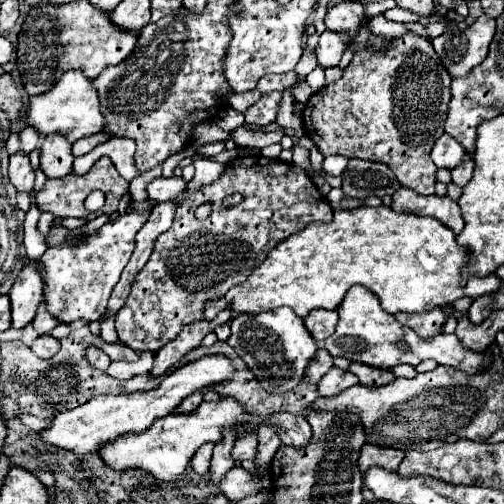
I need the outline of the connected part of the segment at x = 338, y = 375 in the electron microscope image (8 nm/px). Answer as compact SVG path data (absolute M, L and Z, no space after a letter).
M333 367L317 385L317 391L319 395L323 397L331 397L331 395L337 395L345 389L349 389L351 385L357 385L359 379L355 375L351 375L349 371L341 371L337 367Z

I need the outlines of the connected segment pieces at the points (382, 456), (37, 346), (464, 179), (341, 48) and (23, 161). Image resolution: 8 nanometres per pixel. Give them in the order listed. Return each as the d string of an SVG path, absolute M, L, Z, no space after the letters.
M365 443L359 455L359 469L365 473L369 467L381 467L385 471L397 471L401 459L405 457L403 451L391 449L391 447L377 447L371 443Z
M43 335L43 337L37 337L37 339L35 339L31 351L33 351L37 357L41 357L41 359L51 359L51 357L59 351L59 347L61 347L61 345L59 345L57 339L53 339L51 335Z
M469 157L469 159L465 159L465 161L461 163L461 167L455 167L455 169L451 171L453 183L457 183L459 187L465 187L465 185L469 183L469 179L473 177L473 171L475 171L475 163L473 163L473 159Z
M325 31L319 39L319 45L315 49L317 53L317 61L323 69L329 69L329 67L337 67L343 53L345 53L345 41L339 33L333 33L333 31Z
M23 153L11 155L9 161L9 181L17 189L17 193L31 193L33 191L33 181L35 181L35 171L29 165L29 157Z

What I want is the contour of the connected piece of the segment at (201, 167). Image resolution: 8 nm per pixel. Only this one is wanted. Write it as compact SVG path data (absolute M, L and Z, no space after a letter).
M199 157L199 159L195 161L195 177L193 177L193 181L187 185L187 189L193 193L193 191L201 189L203 185L213 183L215 179L221 177L221 173L225 171L225 167L227 167L227 165L221 165L221 163L215 163L215 161L209 161L209 159Z

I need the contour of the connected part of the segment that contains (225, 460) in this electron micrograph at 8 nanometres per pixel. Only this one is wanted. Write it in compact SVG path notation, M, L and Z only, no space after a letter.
M225 435L225 439L221 439L221 443L215 443L215 449L213 449L213 459L211 459L211 483L215 487L219 487L219 481L223 479L223 475L233 469L235 461L231 457L231 449L233 449L233 435Z

